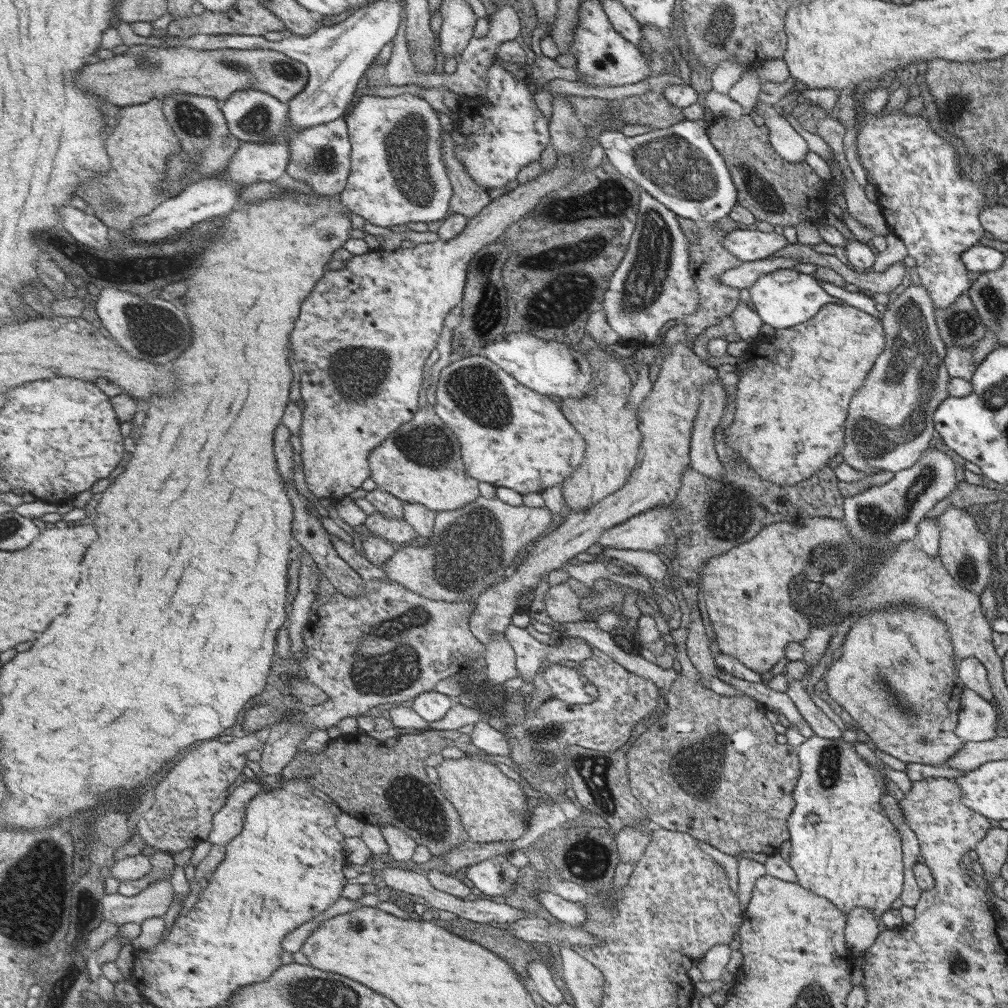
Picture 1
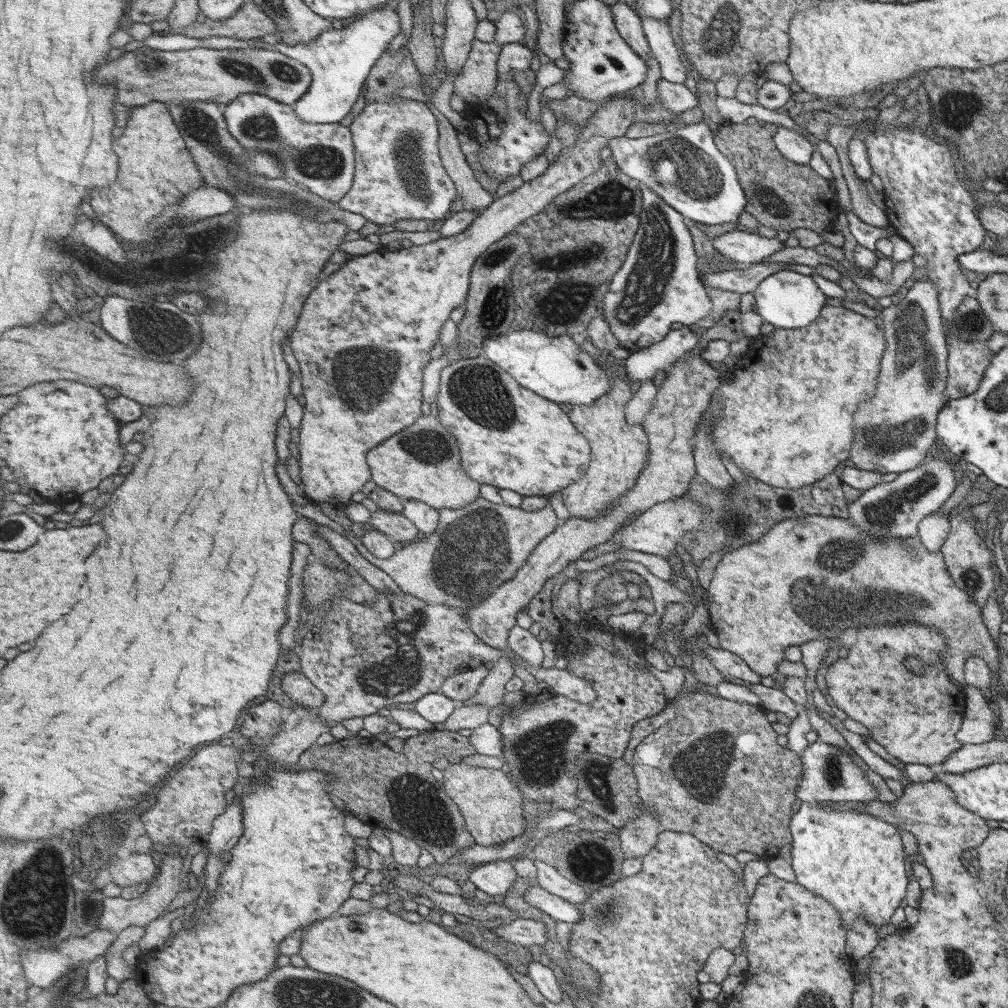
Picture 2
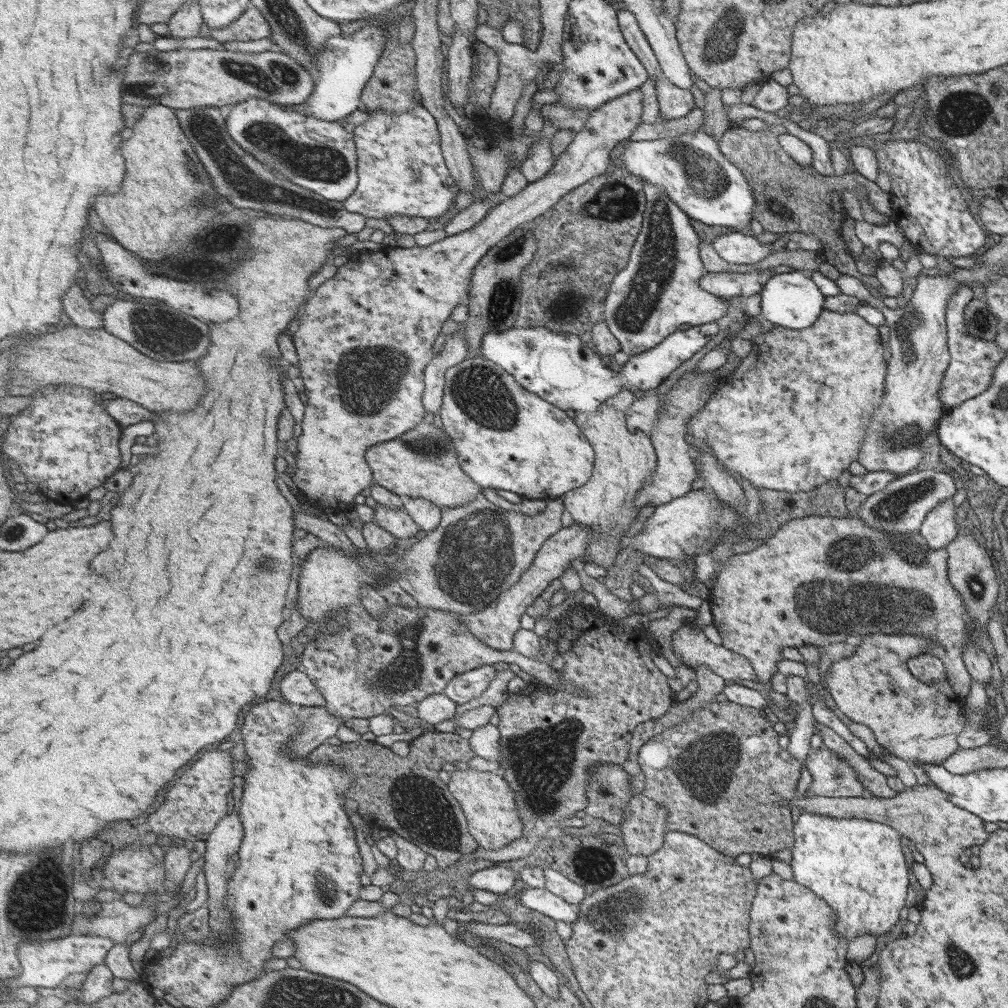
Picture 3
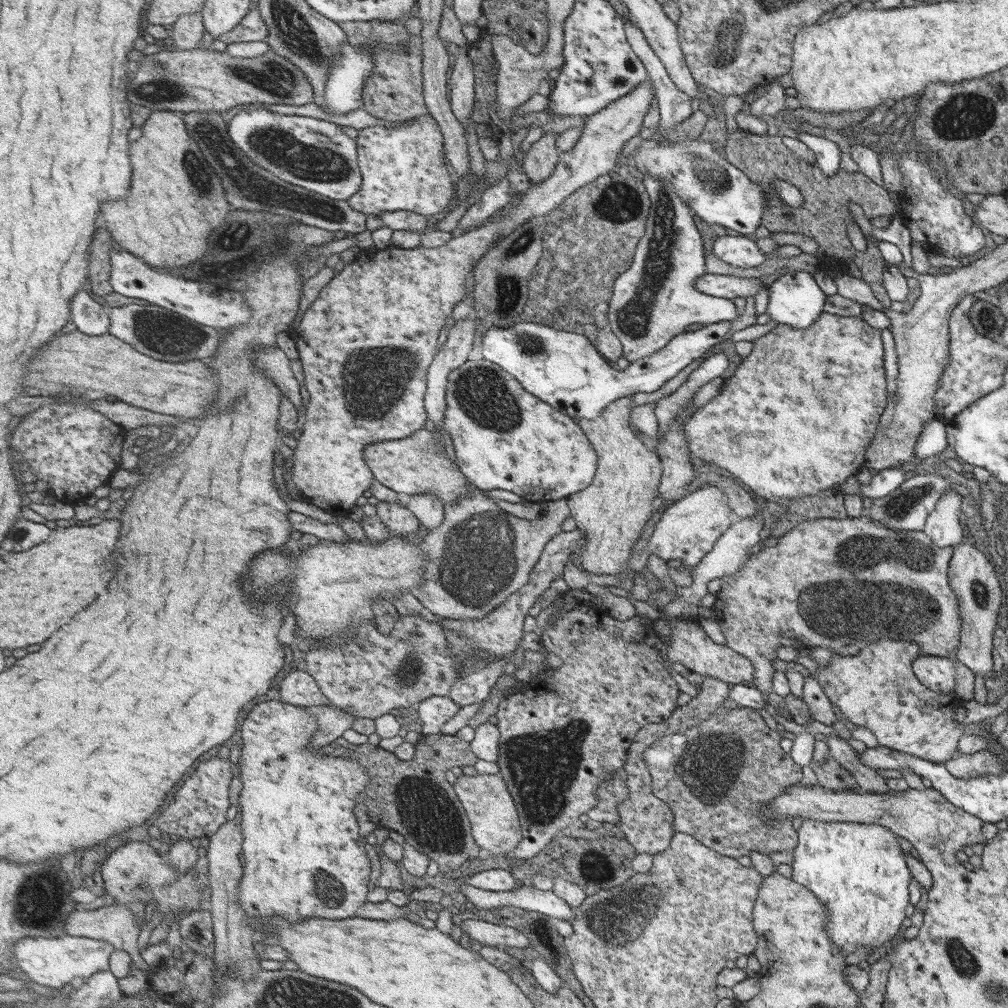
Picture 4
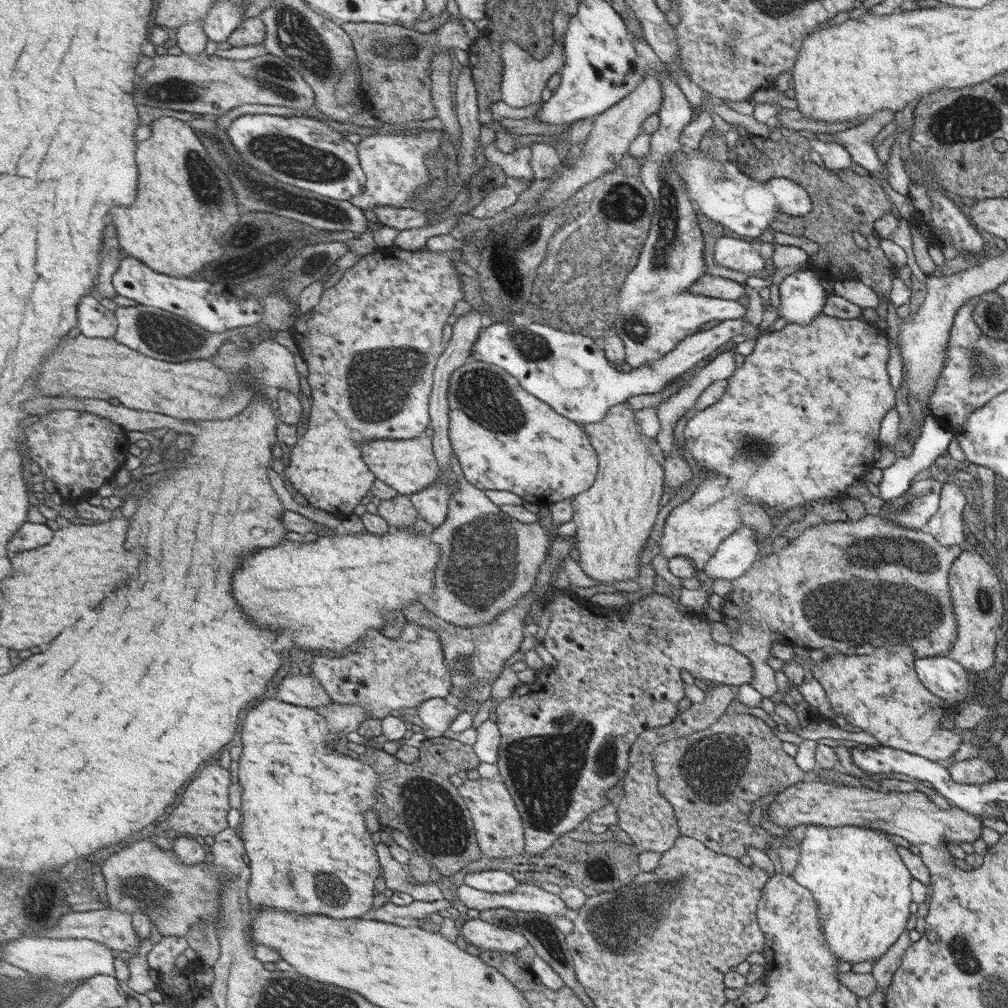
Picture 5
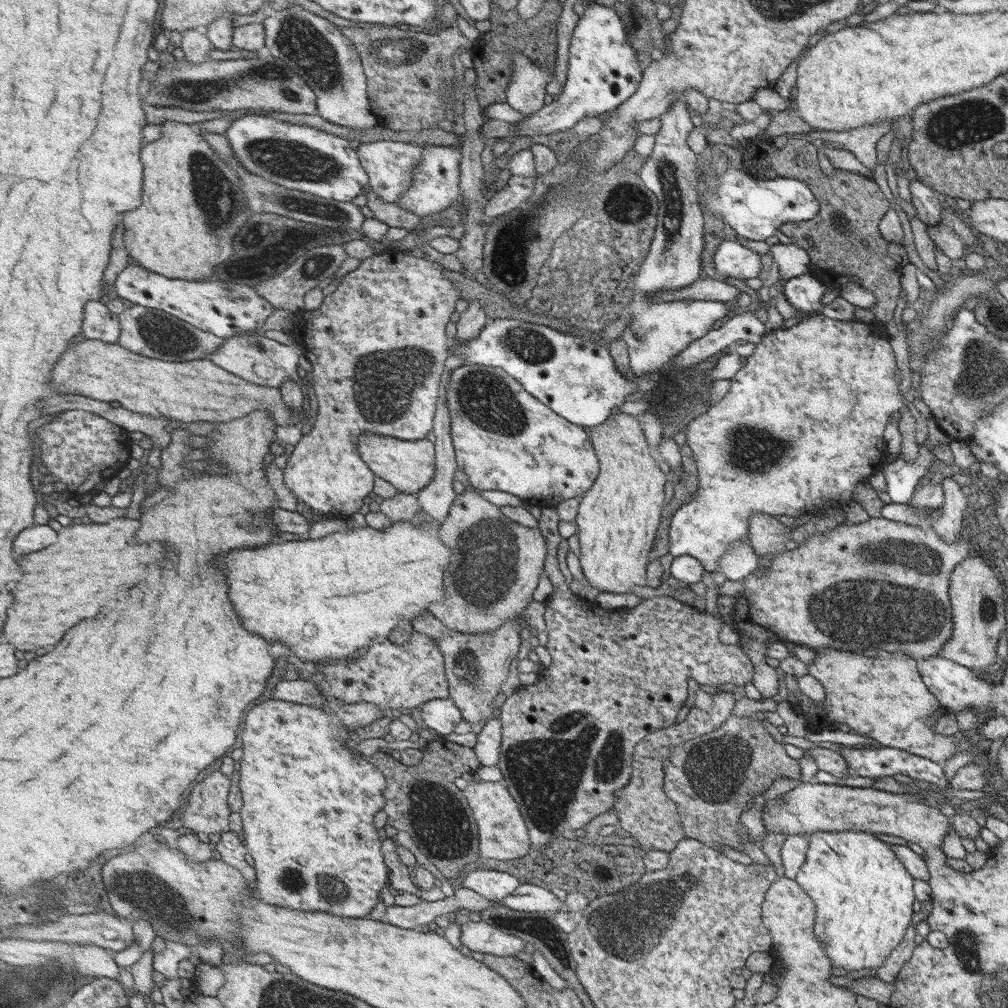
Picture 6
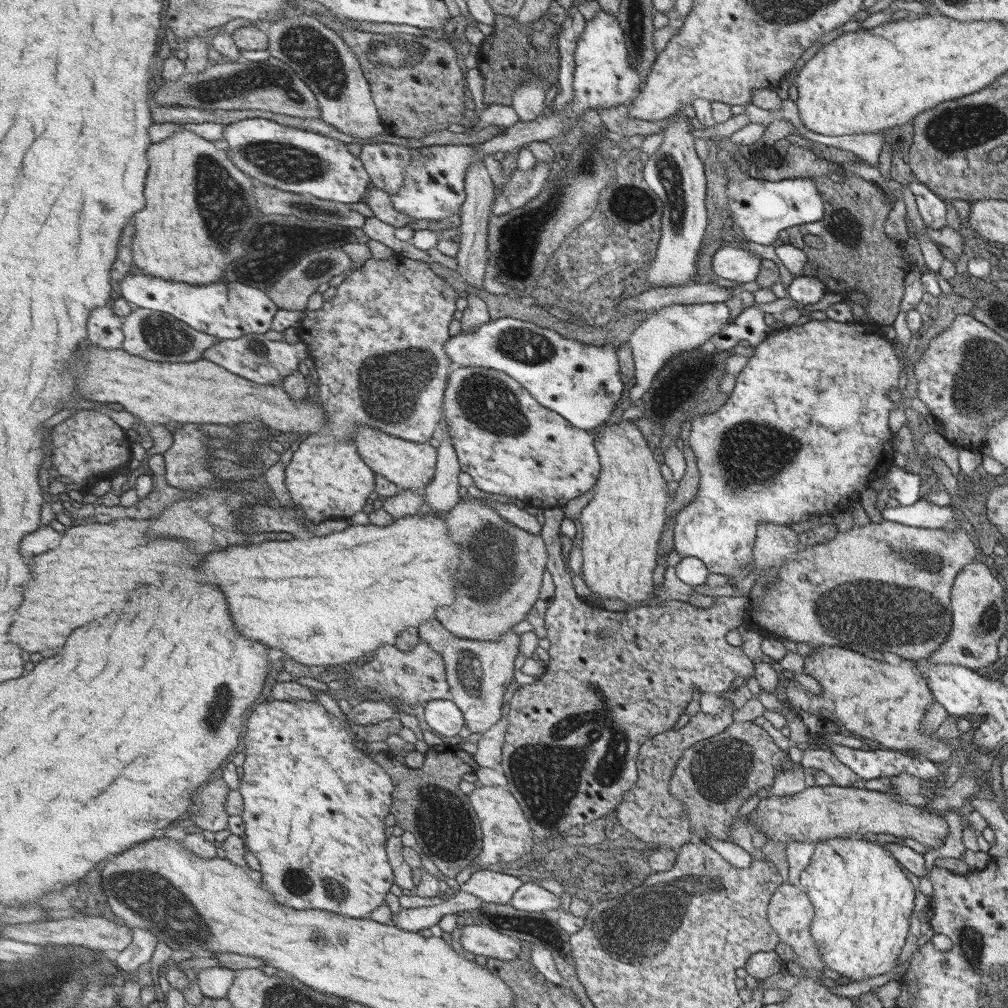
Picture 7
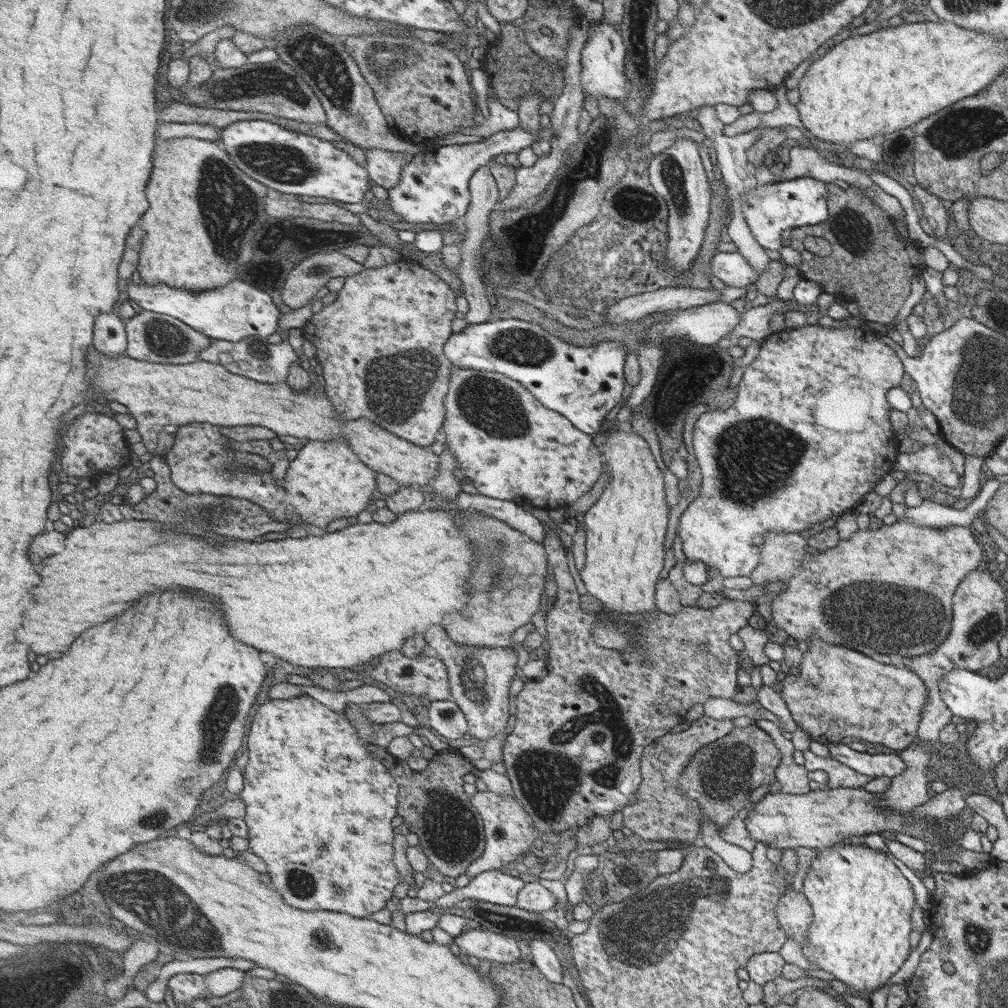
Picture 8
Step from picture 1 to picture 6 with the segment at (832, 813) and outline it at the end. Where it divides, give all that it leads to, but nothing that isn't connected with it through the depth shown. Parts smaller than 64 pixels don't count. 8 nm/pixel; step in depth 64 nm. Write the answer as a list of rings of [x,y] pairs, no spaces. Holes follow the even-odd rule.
[[[860,831],[812,832],[805,853],[804,863],[797,871],[795,881],[811,896],[817,908],[815,933],[825,945],[826,956],[831,964],[843,968],[846,972],[861,968],[881,967],[891,951],[901,943],[905,928],[911,920],[913,878],[905,872],[895,852],[889,850],[885,842],[875,840],[869,834]]]

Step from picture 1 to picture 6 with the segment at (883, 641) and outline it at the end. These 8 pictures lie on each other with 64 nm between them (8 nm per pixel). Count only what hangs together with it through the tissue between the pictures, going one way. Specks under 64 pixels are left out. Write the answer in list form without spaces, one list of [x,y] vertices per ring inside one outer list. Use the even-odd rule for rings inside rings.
[[[819,648],[814,661],[806,666],[806,673],[819,682],[825,700],[821,706],[815,706],[807,696],[797,692],[797,709],[804,716],[807,729],[817,731],[824,725],[846,724],[854,734],[872,738],[883,747],[901,750],[937,764],[947,762],[959,752],[961,737],[934,733],[935,712],[941,706],[923,685],[915,660],[903,654],[884,658],[887,655],[887,652],[879,650],[876,658],[867,658],[845,649]],[[879,660],[881,666],[887,668],[883,672],[885,676],[879,676]]]

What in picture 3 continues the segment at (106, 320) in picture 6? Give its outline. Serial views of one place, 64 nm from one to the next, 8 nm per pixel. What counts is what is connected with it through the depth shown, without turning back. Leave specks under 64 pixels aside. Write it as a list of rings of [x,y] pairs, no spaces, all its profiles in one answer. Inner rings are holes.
[[[77,284],[64,295],[64,310],[73,324],[83,328],[104,328],[104,311],[95,310],[93,302]]]

